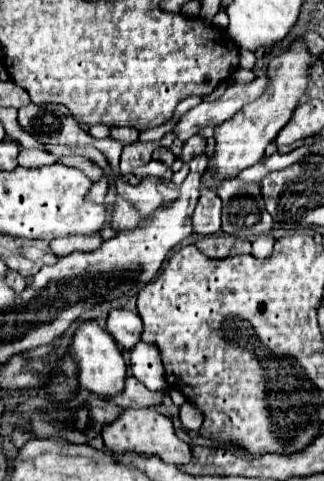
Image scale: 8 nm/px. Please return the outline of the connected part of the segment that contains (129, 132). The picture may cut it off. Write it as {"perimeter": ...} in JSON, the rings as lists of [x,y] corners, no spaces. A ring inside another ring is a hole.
{"perimeter":[[[114,127],[114,129],[110,129],[110,137],[116,139],[116,141],[120,141],[120,143],[136,143],[138,135],[140,133],[134,131],[132,127],[130,129],[126,129],[126,127]]]}

